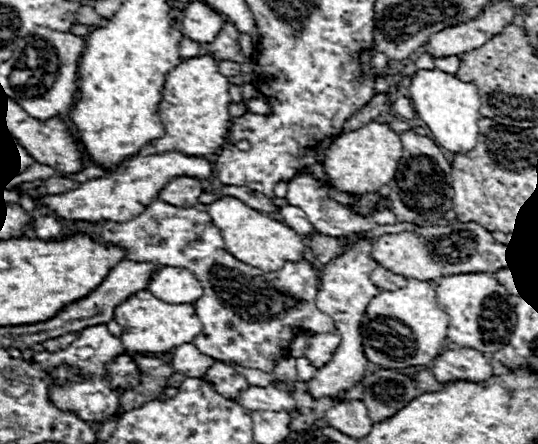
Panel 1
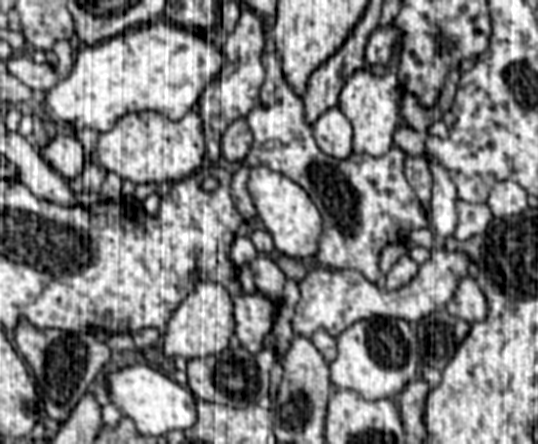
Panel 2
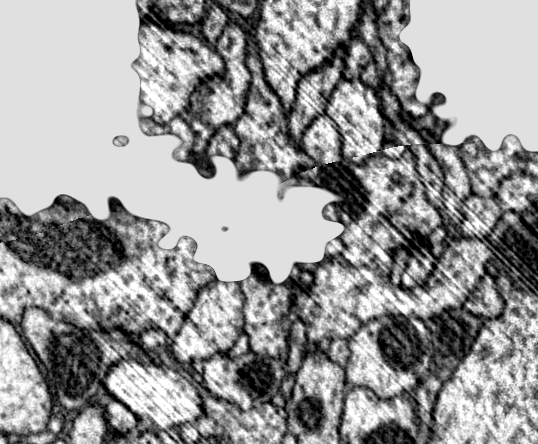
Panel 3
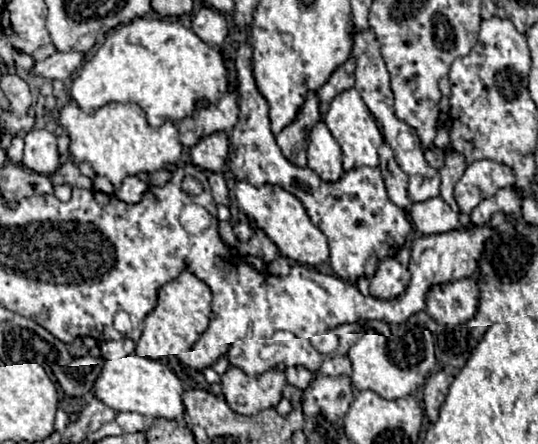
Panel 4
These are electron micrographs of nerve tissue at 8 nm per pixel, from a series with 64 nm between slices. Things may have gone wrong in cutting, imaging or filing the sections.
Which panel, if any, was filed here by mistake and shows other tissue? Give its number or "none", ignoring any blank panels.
none

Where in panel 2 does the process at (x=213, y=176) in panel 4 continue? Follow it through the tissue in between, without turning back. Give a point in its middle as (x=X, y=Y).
(x=240, y=195)

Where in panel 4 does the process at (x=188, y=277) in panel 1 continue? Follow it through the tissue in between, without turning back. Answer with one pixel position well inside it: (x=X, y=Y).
(x=326, y=159)

